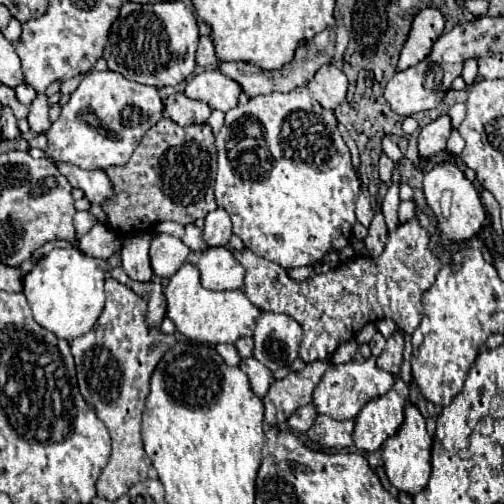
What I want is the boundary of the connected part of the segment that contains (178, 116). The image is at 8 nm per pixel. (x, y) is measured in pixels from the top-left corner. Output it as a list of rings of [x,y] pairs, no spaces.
[[[173,93],[165,99],[165,115],[179,125],[191,125],[205,123],[211,115],[211,109],[207,103],[189,99],[185,93]]]

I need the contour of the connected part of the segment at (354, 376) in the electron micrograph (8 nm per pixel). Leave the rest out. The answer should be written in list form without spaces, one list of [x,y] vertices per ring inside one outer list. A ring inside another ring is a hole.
[[[375,357],[365,359],[361,363],[349,361],[343,365],[333,365],[325,371],[325,375],[321,377],[321,381],[317,385],[317,389],[313,393],[313,405],[315,405],[317,413],[321,413],[321,415],[329,415],[333,419],[355,419],[365,403],[387,395],[391,391],[393,383],[395,383],[395,375],[379,369]]]

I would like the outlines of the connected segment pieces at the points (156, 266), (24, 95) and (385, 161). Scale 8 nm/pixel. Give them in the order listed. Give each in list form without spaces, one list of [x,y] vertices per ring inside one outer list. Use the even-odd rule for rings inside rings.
[[[157,233],[151,241],[149,257],[151,257],[153,273],[157,277],[171,277],[185,263],[187,255],[189,255],[189,247],[173,235]]]
[[[21,83],[15,87],[15,93],[17,93],[17,99],[23,103],[23,105],[31,105],[33,99],[37,97],[37,91],[29,85],[29,83]]]
[[[381,153],[381,157],[379,157],[379,177],[381,177],[381,181],[389,181],[393,169],[395,169],[395,163],[385,153]]]

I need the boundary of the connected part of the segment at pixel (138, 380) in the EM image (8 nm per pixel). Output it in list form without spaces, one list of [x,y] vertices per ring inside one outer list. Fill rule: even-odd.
[[[109,277],[105,281],[105,293],[107,303],[101,317],[89,333],[71,341],[71,353],[77,365],[79,391],[87,405],[107,425],[113,439],[109,465],[97,479],[97,495],[117,501],[135,483],[147,479],[151,459],[145,455],[141,441],[141,411],[149,393],[149,377],[163,353],[175,345],[175,337],[165,335],[159,327],[151,329],[147,321],[147,301],[129,287]]]

